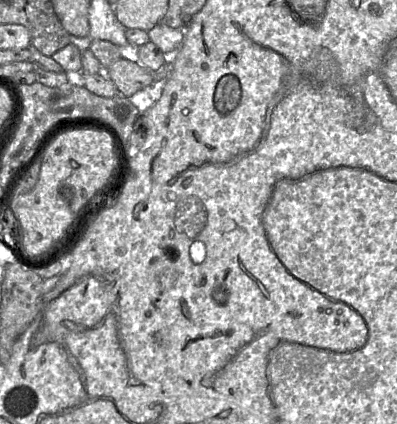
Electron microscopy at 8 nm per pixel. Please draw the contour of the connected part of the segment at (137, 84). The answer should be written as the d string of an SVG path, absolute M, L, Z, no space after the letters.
M120 58L103 72L115 85L119 94L131 97L153 83L153 73L139 62Z

